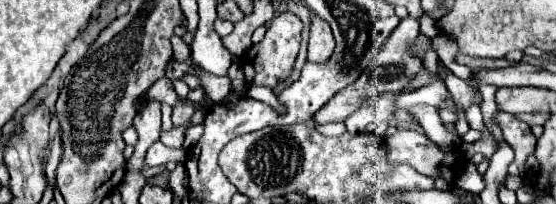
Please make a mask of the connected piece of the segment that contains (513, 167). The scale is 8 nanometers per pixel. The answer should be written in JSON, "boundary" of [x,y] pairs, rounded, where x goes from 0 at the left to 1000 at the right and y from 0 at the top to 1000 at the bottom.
{"boundary":[[[899,544],[892,583],[896,583],[896,613],[903,623],[906,681],[917,701],[917,721],[928,750],[924,789],[917,799],[917,858],[942,858],[942,789],[953,750],[960,750],[960,721],[964,721],[960,652],[953,642],[953,613],[932,583],[928,564]]]}

